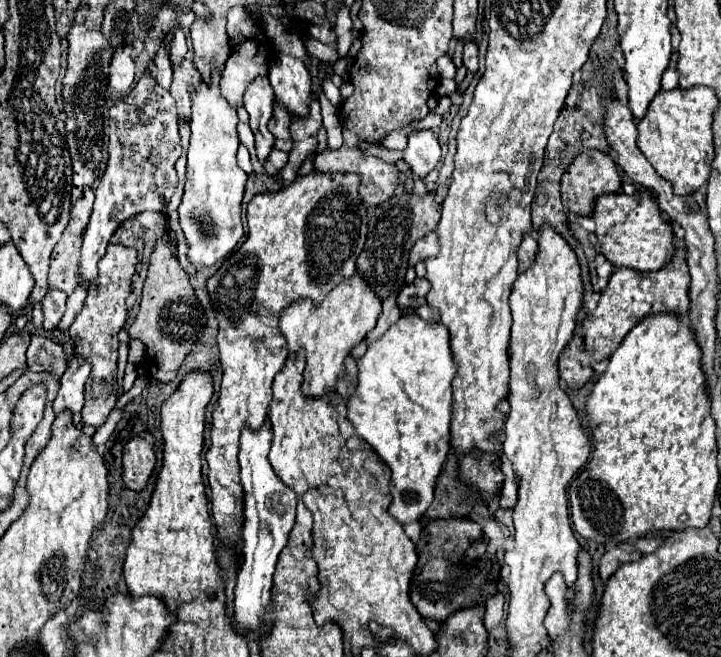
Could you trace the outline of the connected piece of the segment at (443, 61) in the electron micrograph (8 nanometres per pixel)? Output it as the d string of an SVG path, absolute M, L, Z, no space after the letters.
M444 55L444 57L438 59L438 71L440 71L442 77L454 79L454 75L456 75L456 67L454 67L454 63L452 63L452 59L450 59L448 55Z

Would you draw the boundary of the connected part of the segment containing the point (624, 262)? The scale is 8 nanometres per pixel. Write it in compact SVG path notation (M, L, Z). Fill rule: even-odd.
M636 191L634 195L610 193L600 195L594 201L592 219L596 223L596 241L600 245L600 253L614 267L630 267L636 271L656 271L668 263L674 251L674 233L672 225L660 217L660 209L656 207L654 197L648 191Z

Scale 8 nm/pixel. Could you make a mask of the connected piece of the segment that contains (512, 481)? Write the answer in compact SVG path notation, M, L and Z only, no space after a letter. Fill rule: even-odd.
M508 477L500 489L500 507L512 509L516 505L516 477Z

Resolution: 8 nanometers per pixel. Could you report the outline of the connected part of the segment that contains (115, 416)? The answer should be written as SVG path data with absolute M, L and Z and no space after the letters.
M114 409L114 411L110 413L108 421L106 421L106 423L104 423L96 433L94 433L94 437L92 437L94 445L104 445L104 443L108 441L108 437L114 433L118 421L120 421L120 409Z

